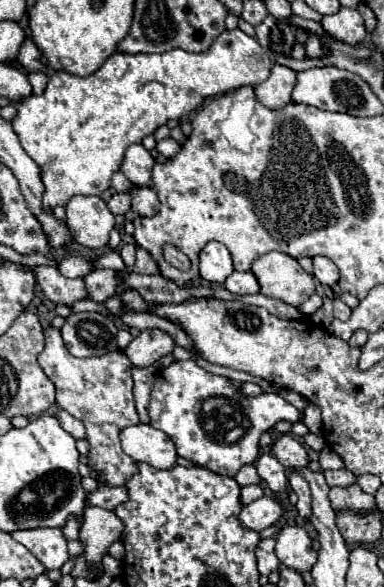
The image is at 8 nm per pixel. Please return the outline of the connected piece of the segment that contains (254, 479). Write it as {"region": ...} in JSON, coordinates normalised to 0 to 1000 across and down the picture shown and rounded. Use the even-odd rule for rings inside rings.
{"region":[[[633,792],[633,796],[622,799],[622,806],[612,809],[612,819],[617,819],[628,830],[638,830],[638,826],[654,826],[654,823],[674,823],[680,816],[674,816],[669,799],[664,799],[659,792]]]}

